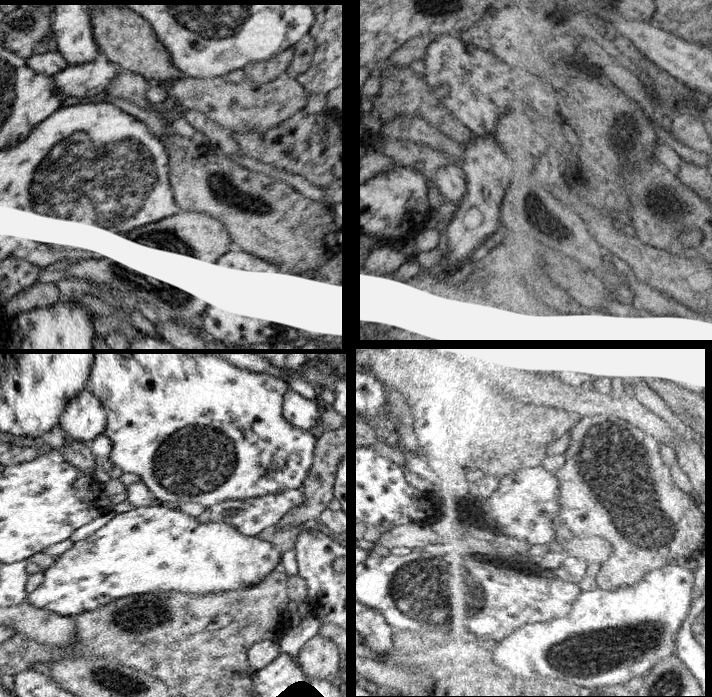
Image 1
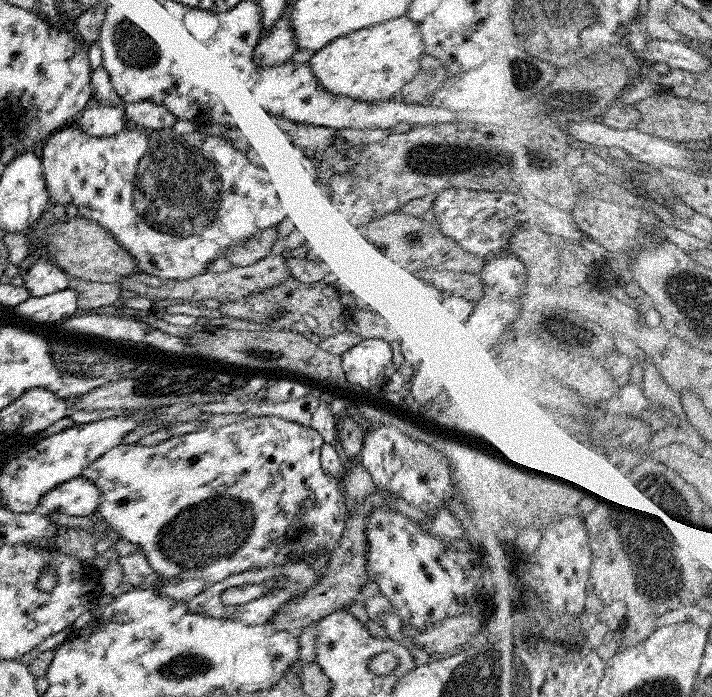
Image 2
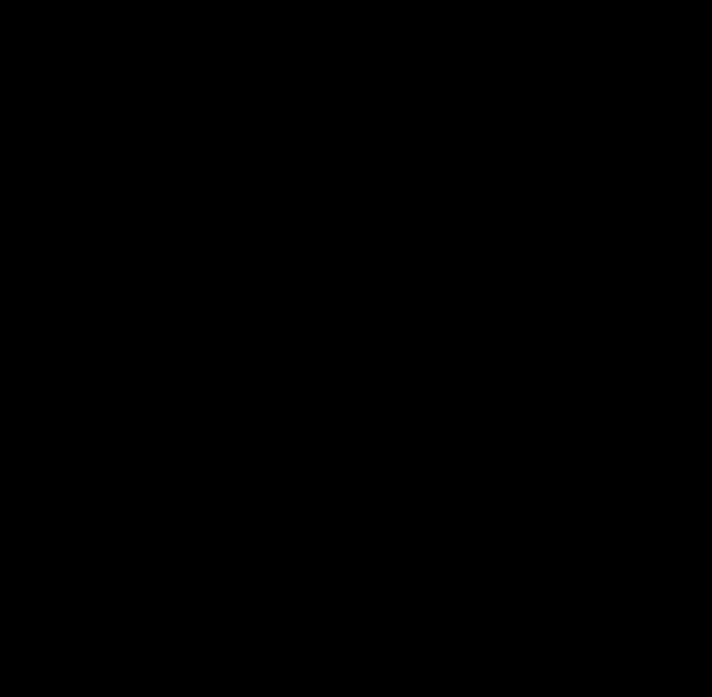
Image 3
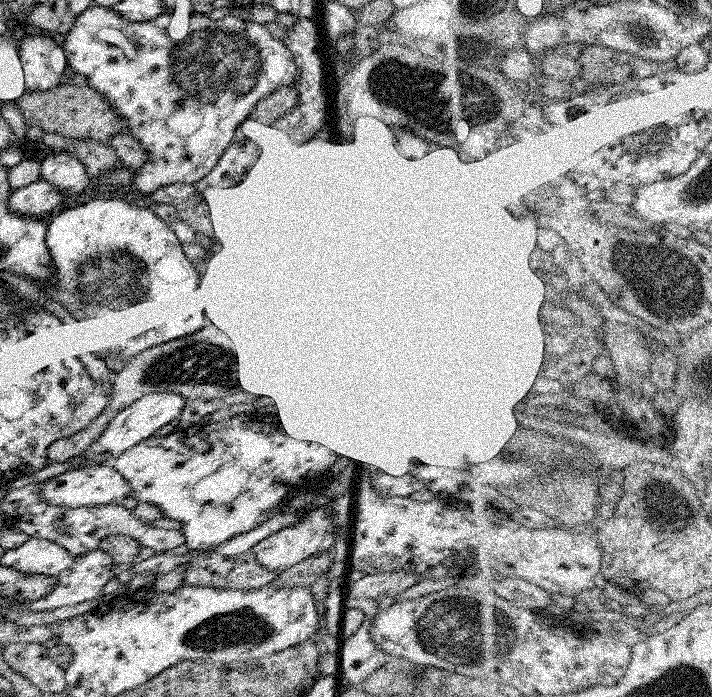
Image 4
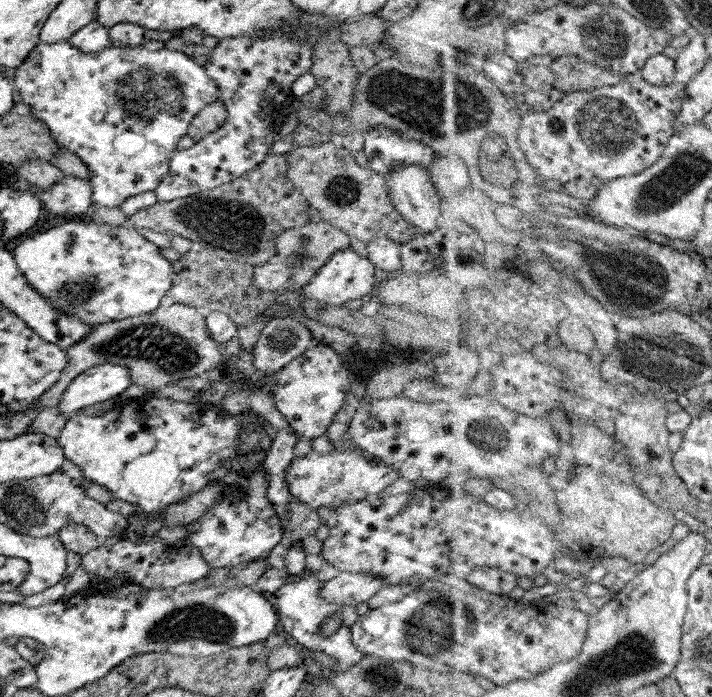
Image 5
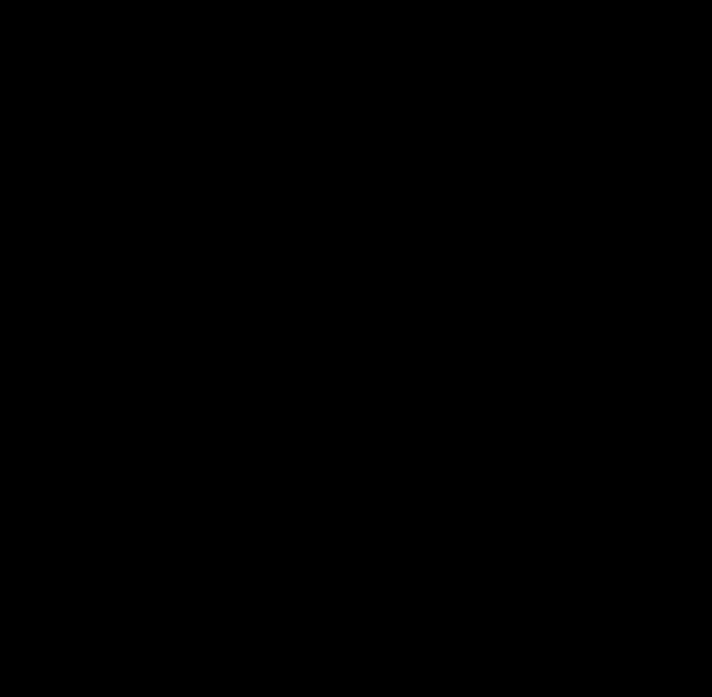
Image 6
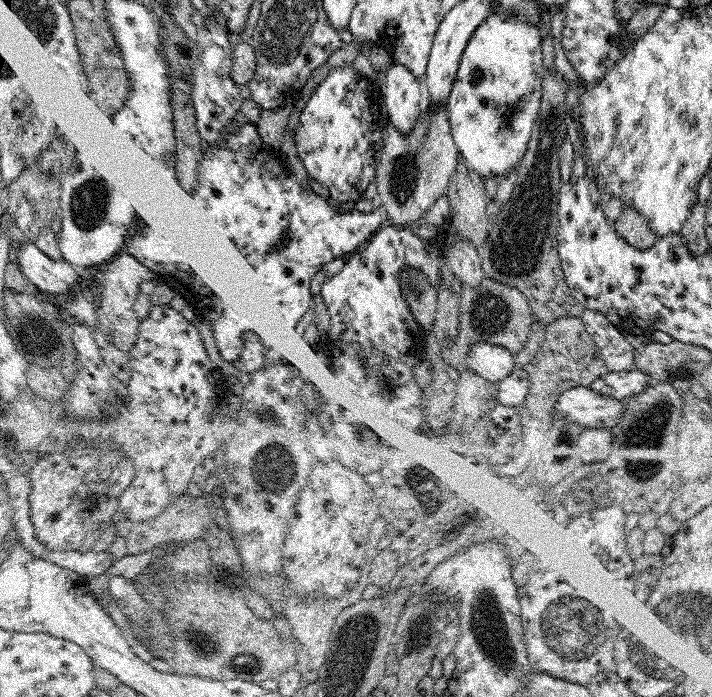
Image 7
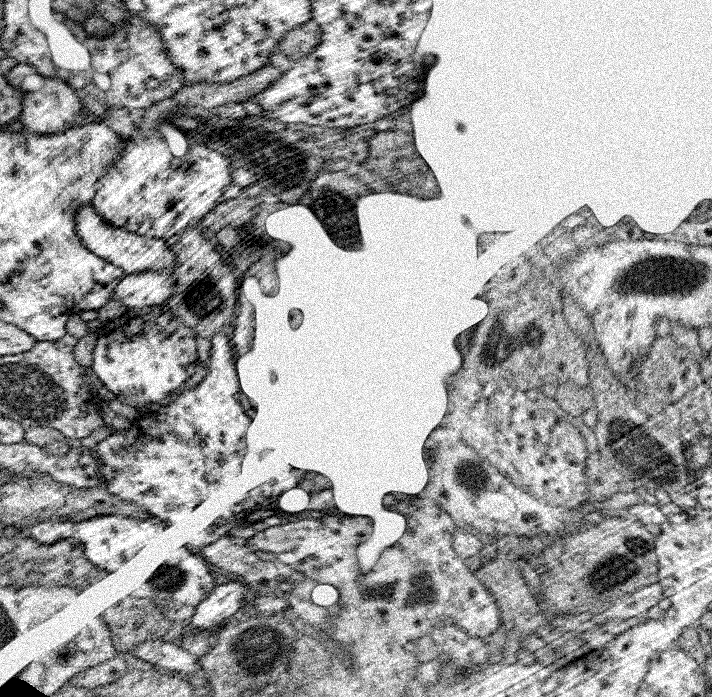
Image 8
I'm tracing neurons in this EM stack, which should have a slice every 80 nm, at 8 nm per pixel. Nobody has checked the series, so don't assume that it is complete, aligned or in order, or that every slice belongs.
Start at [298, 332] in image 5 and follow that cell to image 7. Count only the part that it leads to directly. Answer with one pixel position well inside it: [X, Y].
[420, 296]

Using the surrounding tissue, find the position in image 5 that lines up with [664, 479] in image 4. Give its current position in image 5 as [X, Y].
[606, 444]

